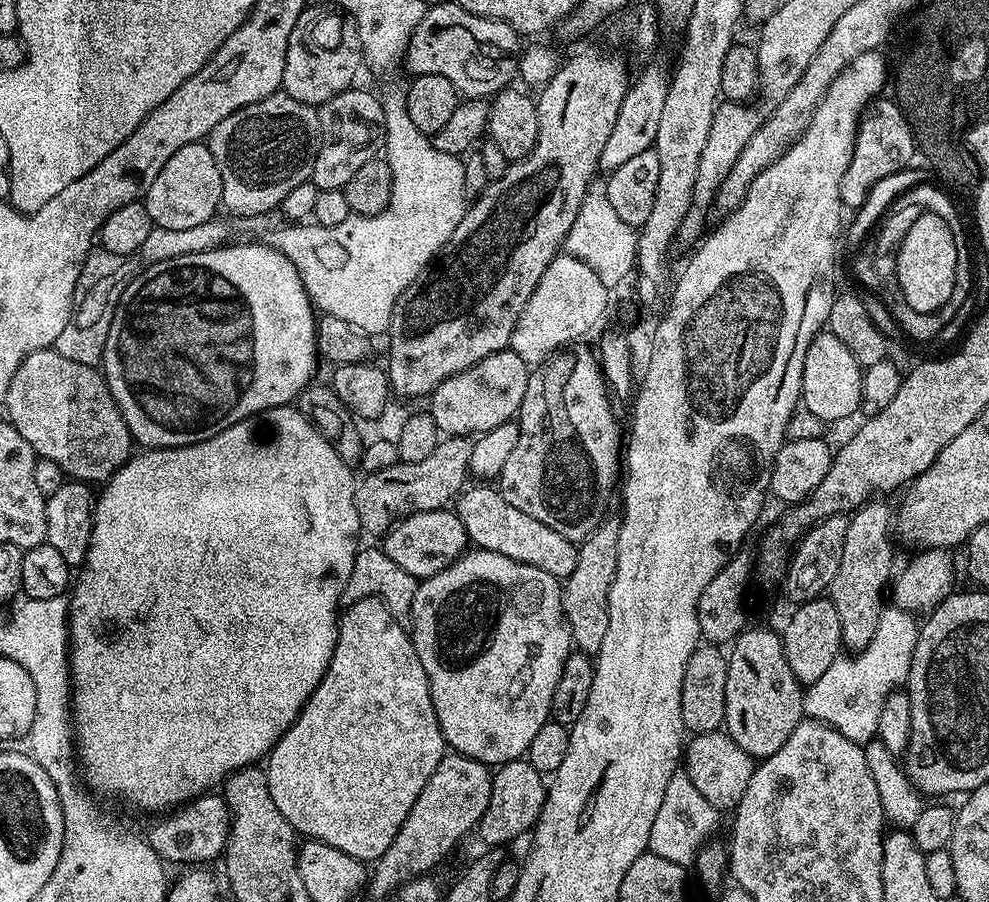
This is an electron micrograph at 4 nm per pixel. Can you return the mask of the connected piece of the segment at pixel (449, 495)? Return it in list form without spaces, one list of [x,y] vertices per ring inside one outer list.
[[[444,436],[422,462],[398,463],[387,470],[369,472],[356,486],[356,509],[360,527],[376,538],[410,514],[438,510],[451,505],[470,480],[468,467],[473,441],[466,436]]]

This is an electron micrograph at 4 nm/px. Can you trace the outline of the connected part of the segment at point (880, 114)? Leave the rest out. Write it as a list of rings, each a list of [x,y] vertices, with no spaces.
[[[879,97],[865,108],[856,129],[850,164],[839,187],[841,205],[847,209],[850,207],[850,210],[861,207],[876,182],[907,169],[912,156],[916,154],[915,140],[902,109],[897,107],[893,99],[885,98]]]

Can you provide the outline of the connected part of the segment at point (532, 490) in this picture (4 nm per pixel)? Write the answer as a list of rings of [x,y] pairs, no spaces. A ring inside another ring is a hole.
[[[577,342],[567,348],[562,348],[553,356],[549,356],[543,364],[531,369],[526,394],[522,398],[522,406],[518,413],[520,426],[518,442],[514,445],[514,451],[510,453],[510,459],[506,462],[506,466],[502,466],[498,477],[500,492],[506,498],[506,502],[510,502],[510,506],[515,506],[516,509],[522,510],[525,514],[530,514],[530,518],[538,518],[538,522],[546,522],[546,526],[558,530],[565,538],[573,542],[585,540],[599,526],[601,520],[605,519],[607,512],[604,511],[608,508],[608,499],[612,496],[612,487],[615,484],[617,487],[618,473],[622,468],[622,432],[620,436],[620,424],[616,421],[615,410],[612,409],[614,400],[610,395],[608,384],[604,380],[604,374],[600,370],[597,353],[593,349],[591,352],[586,345],[587,343]]]

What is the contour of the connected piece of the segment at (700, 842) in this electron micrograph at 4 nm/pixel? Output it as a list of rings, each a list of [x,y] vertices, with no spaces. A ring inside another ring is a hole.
[[[678,770],[666,785],[666,794],[662,794],[662,803],[658,805],[658,815],[654,817],[654,827],[650,829],[650,842],[648,851],[658,858],[666,858],[666,862],[674,862],[685,866],[695,865],[707,840],[713,839],[716,823],[720,820],[721,813],[702,793],[690,782],[687,772]]]

